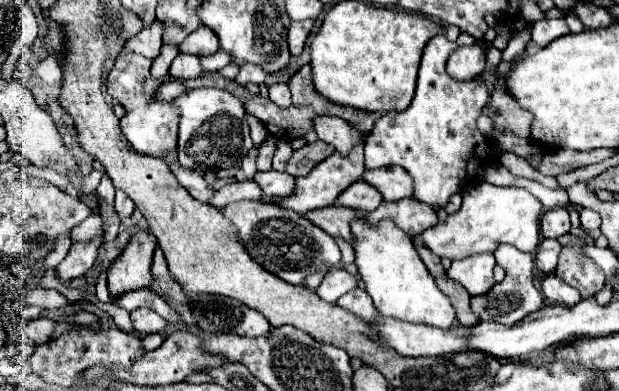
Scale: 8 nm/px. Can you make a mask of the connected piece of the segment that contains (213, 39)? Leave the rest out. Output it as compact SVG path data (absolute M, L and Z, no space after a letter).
M200 25L194 33L190 33L184 43L180 45L182 53L190 53L190 51L210 51L216 53L218 51L218 37L214 35L212 29L208 29L206 25Z

